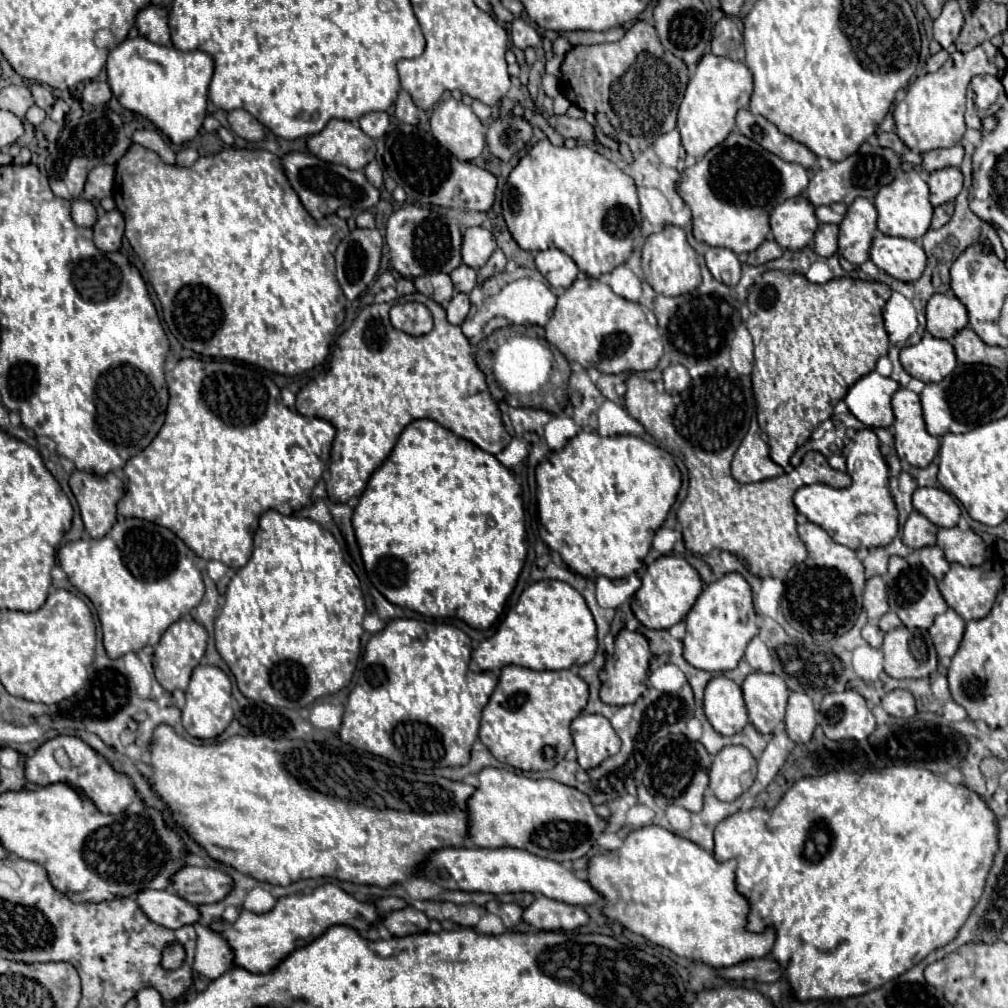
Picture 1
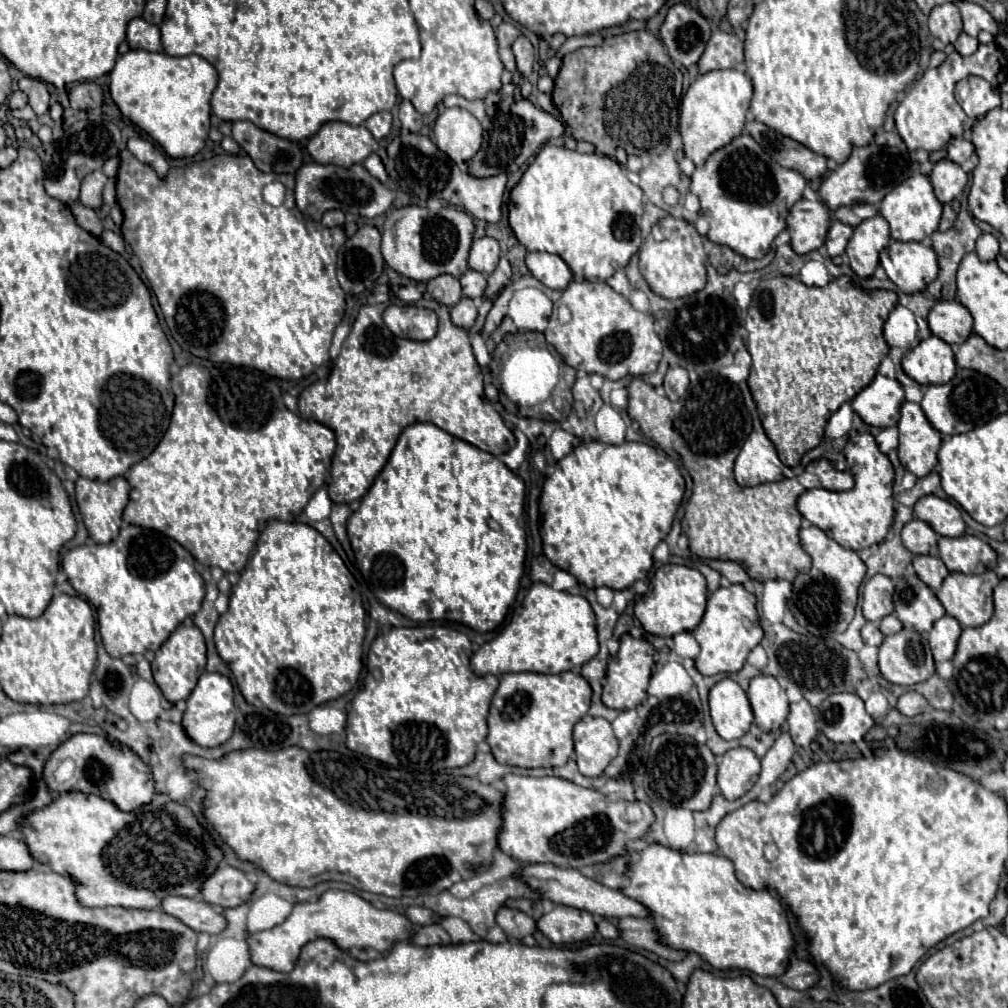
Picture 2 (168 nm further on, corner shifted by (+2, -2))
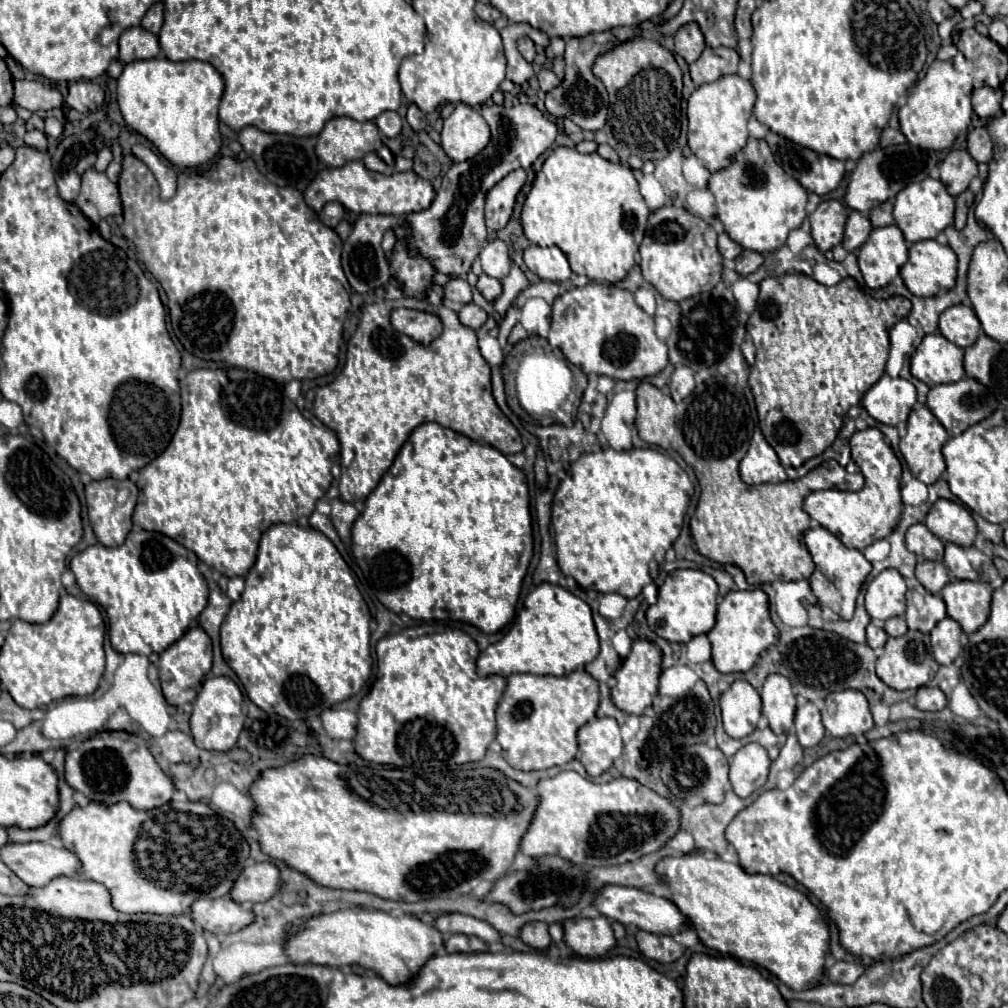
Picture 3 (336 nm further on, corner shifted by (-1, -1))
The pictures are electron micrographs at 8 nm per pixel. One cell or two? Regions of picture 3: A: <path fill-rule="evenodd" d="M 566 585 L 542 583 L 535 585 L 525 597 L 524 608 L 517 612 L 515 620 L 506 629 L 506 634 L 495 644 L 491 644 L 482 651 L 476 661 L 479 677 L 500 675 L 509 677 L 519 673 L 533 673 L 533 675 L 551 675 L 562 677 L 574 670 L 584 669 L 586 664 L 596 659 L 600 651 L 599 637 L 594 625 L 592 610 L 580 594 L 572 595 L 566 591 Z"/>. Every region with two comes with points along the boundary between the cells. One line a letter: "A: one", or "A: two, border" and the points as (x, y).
A: one

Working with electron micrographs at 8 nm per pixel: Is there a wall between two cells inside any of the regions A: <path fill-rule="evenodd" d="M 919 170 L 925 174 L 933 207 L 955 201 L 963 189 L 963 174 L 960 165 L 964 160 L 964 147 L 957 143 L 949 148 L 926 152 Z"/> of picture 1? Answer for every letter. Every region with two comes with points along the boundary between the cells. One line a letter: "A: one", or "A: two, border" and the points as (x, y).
A: two, border (959, 167), (940, 167), (925, 174)

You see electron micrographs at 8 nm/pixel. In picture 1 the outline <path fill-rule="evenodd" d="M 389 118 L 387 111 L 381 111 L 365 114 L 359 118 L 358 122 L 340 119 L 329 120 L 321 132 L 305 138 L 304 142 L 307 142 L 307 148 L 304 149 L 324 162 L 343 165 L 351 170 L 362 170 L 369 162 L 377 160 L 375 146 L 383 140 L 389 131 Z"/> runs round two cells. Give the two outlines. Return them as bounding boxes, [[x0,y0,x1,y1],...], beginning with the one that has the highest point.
[[357,111,389,142],[305,119,378,170]]

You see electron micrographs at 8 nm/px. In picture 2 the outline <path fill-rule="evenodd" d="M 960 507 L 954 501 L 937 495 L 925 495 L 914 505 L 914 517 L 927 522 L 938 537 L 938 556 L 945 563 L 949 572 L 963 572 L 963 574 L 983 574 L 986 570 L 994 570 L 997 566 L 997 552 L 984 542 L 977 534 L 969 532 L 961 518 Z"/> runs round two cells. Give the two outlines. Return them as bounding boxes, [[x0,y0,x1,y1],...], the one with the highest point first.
[[914,495,968,538],[938,531,997,575]]

